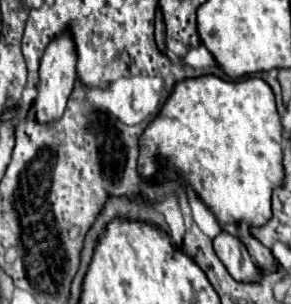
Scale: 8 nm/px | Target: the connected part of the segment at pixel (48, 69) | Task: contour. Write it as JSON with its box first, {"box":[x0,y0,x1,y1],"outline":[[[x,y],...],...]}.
{"box":[33,33,77,125],"outline":[[[63,33],[61,37],[53,39],[51,45],[47,47],[43,59],[41,59],[41,67],[39,67],[39,85],[37,85],[37,99],[33,101],[33,113],[35,113],[35,121],[41,123],[41,125],[49,125],[57,119],[63,117],[63,111],[65,111],[65,105],[67,105],[67,99],[73,91],[73,85],[75,85],[75,63],[77,63],[77,57],[75,57],[75,47],[73,47],[73,41],[69,37],[69,33]]]}

